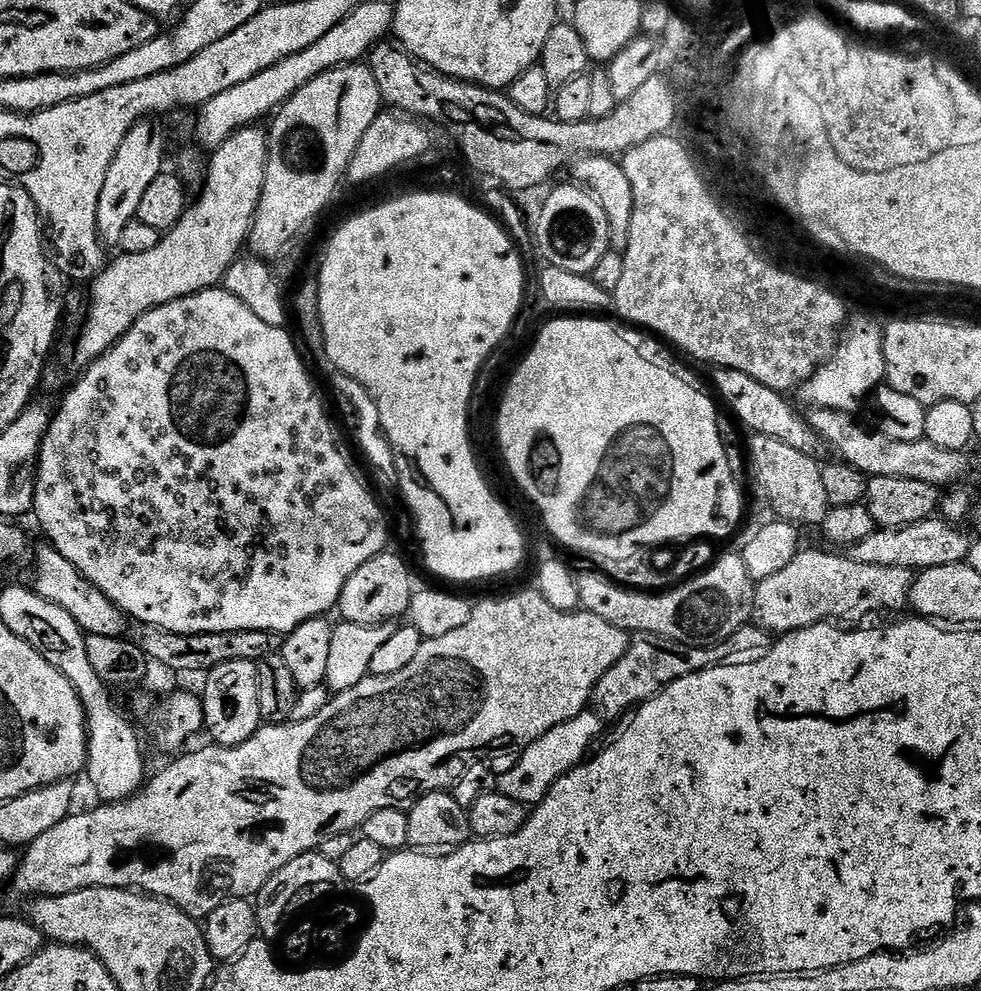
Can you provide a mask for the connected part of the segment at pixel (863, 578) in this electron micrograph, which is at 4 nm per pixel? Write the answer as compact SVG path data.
M801 550L778 574L759 581L752 603L752 620L756 627L773 634L787 634L815 624L844 622L840 620L847 616L900 612L909 607L913 569L854 562L851 555L832 552Z

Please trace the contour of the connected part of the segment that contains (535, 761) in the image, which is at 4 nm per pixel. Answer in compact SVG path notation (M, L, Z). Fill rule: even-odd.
M585 710L574 718L570 718L570 722L562 726L554 726L554 730L542 734L530 747L515 757L516 765L513 768L499 773L499 792L514 798L514 802L525 806L539 804L548 795L554 782L558 782L567 772L585 763L589 755L588 747L600 736L600 724L602 725L601 717L591 710Z

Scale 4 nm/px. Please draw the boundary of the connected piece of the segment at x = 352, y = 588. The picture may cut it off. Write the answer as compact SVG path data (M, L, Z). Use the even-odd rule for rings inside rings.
M392 550L378 553L370 562L358 566L354 574L342 586L338 605L339 619L345 624L387 624L407 617L408 607L412 601L412 572L408 564Z

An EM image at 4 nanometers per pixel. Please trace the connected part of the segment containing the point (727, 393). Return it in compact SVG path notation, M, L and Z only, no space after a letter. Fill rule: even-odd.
M716 368L713 371L715 391L724 398L731 415L747 430L755 435L777 438L799 450L802 454L816 458L819 453L825 451L826 445L819 435L808 425L807 419L801 416L790 406L788 398L781 392L771 390L762 385L757 379L748 374L729 368Z

